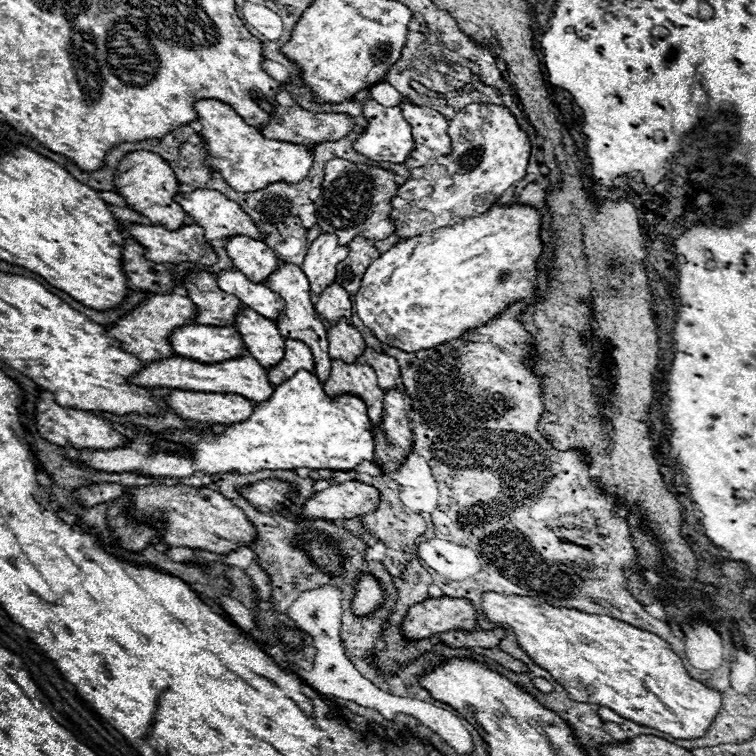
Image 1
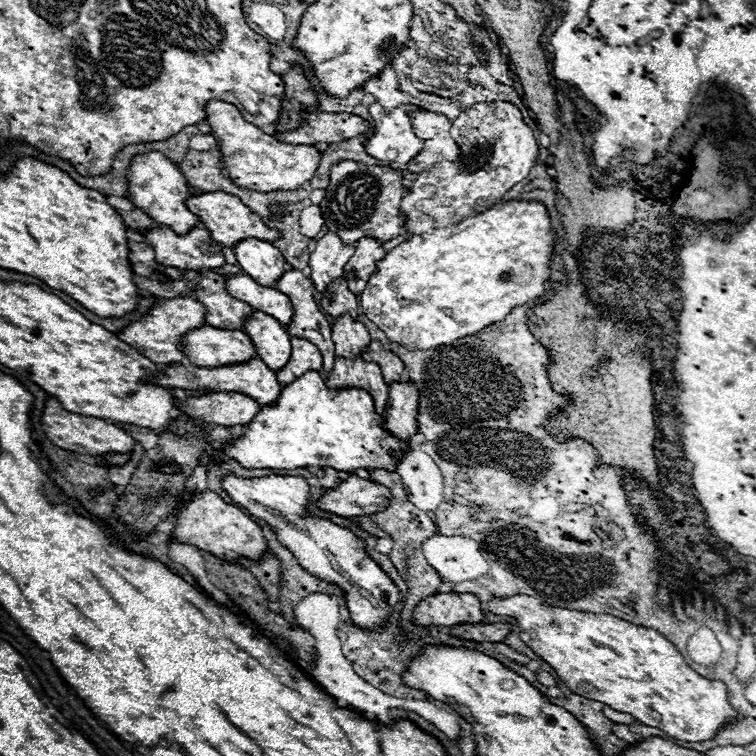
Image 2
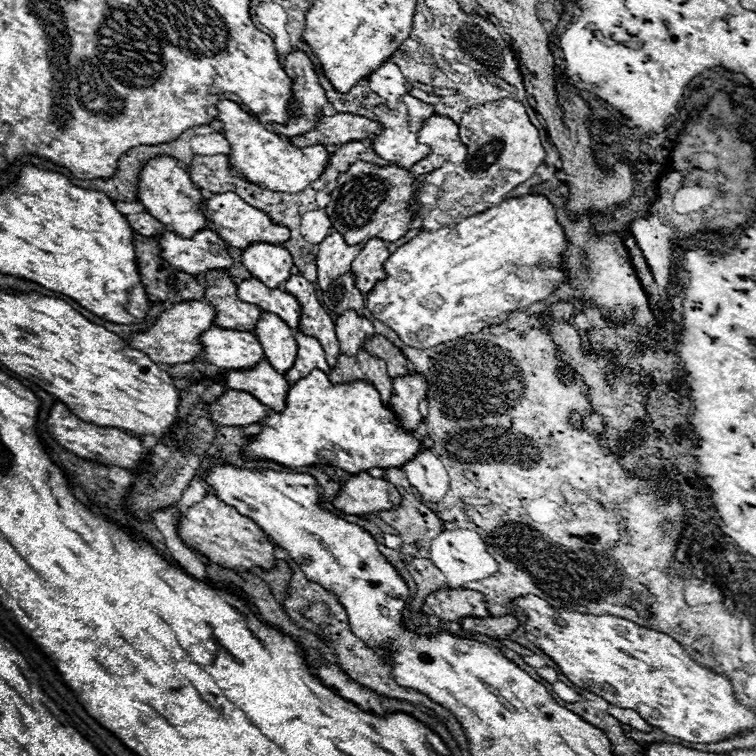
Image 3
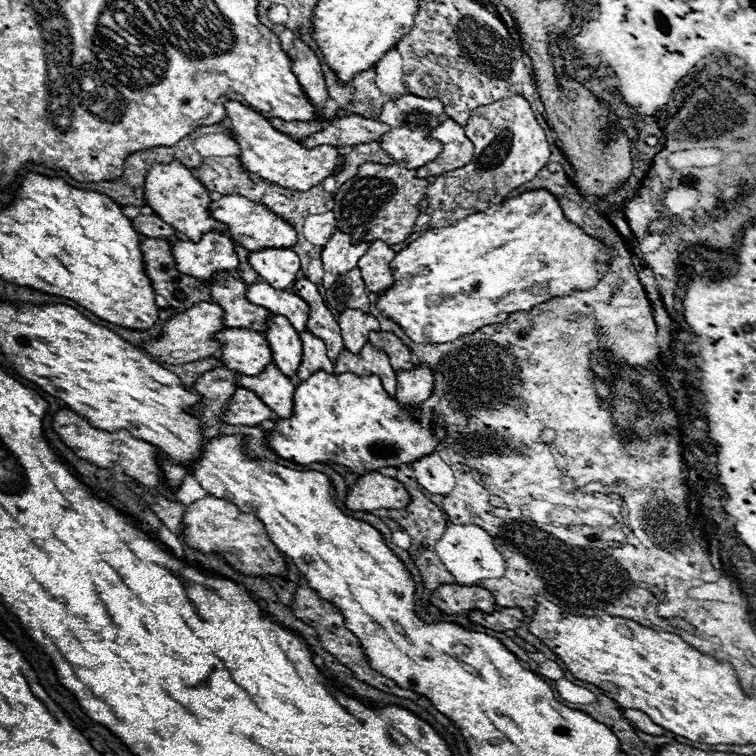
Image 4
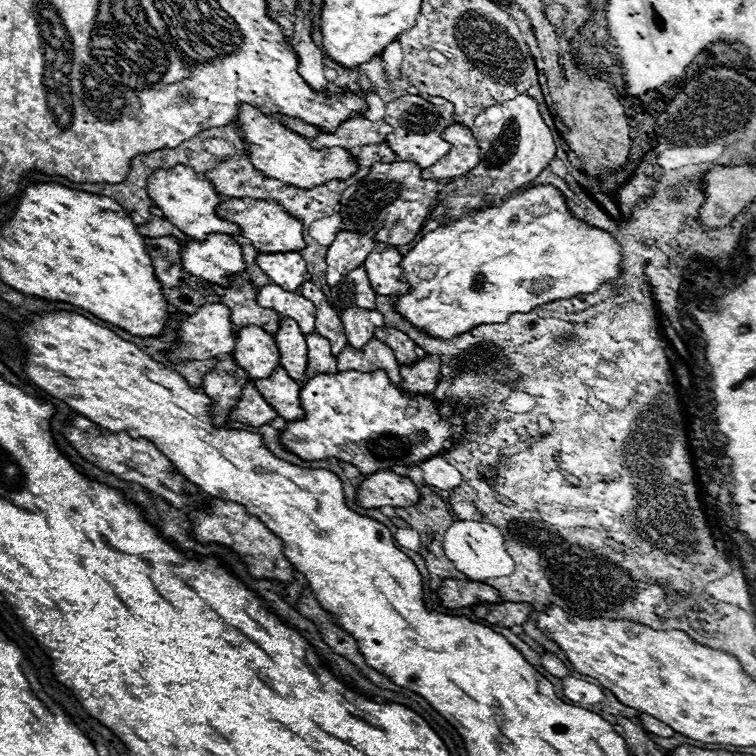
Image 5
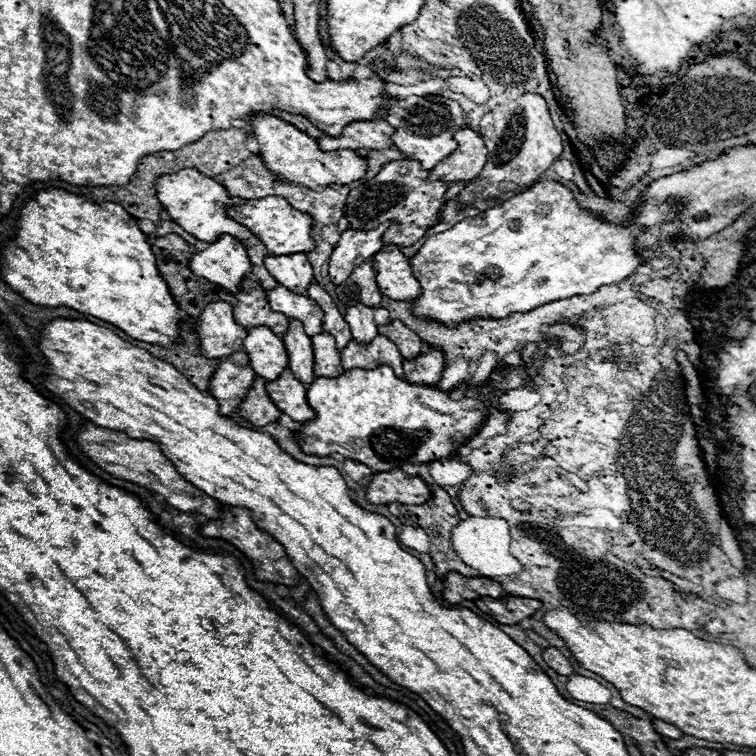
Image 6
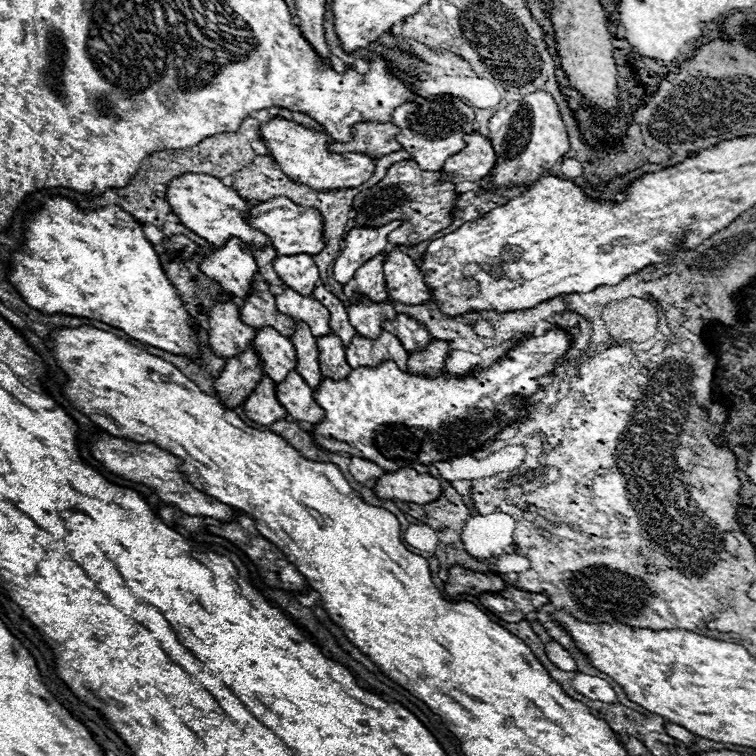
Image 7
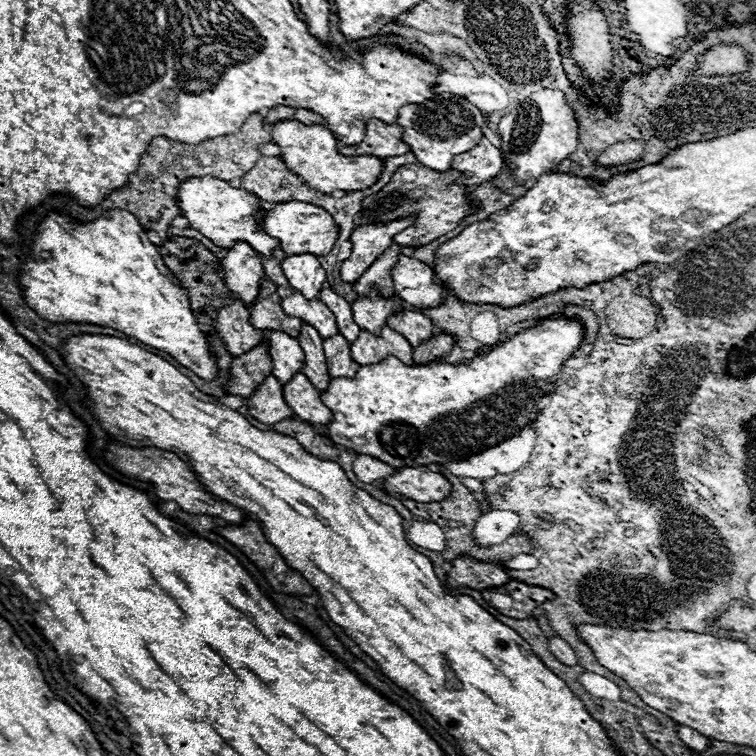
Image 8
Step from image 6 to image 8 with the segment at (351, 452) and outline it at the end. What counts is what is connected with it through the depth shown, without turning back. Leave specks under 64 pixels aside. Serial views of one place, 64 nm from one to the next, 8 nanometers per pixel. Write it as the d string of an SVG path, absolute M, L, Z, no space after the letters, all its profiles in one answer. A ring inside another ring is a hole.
M554 318L554 320L540 320L538 324L518 332L516 336L510 336L498 344L492 344L488 346L488 352L486 354L476 354L474 360L470 360L466 366L450 366L446 364L444 360L438 360L438 362L432 362L432 364L426 364L426 366L404 366L398 358L394 356L388 356L384 358L382 362L378 364L368 364L368 366L360 366L360 370L352 376L352 378L332 378L328 388L320 392L322 396L322 402L324 406L328 406L332 410L332 420L326 424L326 438L334 444L334 446L344 446L348 450L354 450L356 454L366 454L366 456L372 456L396 470L400 468L408 468L408 466L426 466L426 464L446 464L446 462L456 462L456 460L464 460L468 456L476 456L500 442L504 442L506 438L510 438L514 432L518 432L522 426L528 424L528 420L538 412L536 408L536 402L546 396L544 394L544 386L548 384L546 378L552 378L556 376L560 370L562 370L562 364L566 358L572 356L574 350L578 350L580 342L582 342L582 336L584 336L584 328L580 326L578 320L570 320L570 318Z

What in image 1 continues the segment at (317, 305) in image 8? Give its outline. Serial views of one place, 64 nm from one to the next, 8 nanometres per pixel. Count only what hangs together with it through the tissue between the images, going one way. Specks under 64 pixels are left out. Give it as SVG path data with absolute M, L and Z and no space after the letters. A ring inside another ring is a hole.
M234 268L218 272L216 282L218 282L220 290L234 294L246 308L256 310L264 318L274 320L280 314L280 310L284 308L284 302L280 296L276 296L264 284L256 284L256 282L248 280L242 272L238 272Z

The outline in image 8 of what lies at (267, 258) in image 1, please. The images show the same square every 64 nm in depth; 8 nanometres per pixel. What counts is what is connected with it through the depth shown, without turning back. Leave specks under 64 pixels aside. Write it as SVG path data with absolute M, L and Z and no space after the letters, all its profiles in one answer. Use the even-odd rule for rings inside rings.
M314 254L286 256L280 266L290 286L306 298L316 298L326 282L326 272Z

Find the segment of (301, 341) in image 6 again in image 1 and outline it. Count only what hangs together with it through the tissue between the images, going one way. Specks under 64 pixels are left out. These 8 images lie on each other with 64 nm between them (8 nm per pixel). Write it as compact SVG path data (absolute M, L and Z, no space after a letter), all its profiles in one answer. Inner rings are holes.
M244 308L236 316L234 328L238 330L246 354L256 358L264 368L276 366L284 354L284 338L278 334L278 328L272 320L260 318L260 314Z

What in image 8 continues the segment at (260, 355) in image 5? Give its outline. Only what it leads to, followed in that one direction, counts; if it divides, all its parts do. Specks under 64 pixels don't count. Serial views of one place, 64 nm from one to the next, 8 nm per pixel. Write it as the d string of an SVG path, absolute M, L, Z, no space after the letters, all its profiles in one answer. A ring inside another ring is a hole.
M266 332L264 336L264 342L268 342L268 354L270 354L270 360L272 360L272 376L278 378L278 382L286 384L294 374L298 374L304 366L304 352L300 348L300 344L296 342L296 338L290 338L288 334L284 332Z

